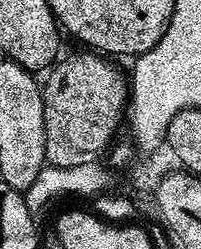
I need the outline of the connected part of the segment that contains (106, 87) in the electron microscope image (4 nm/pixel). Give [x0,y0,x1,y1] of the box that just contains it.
[42,49,129,167]

